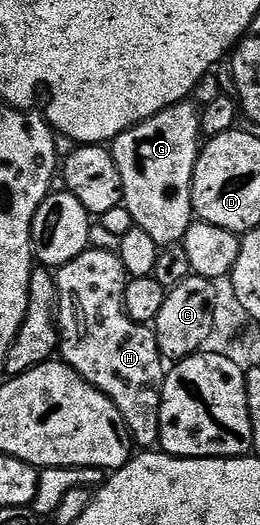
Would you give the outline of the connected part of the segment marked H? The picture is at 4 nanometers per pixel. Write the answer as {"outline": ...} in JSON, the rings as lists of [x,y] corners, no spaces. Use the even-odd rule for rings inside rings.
{"outline":[[[86,248],[78,259],[59,266],[54,276],[58,294],[59,360],[106,394],[114,407],[122,411],[133,442],[141,450],[151,450],[160,440],[160,390],[164,388],[166,361],[160,355],[155,328],[139,325],[124,309],[130,278],[119,252]]]}

